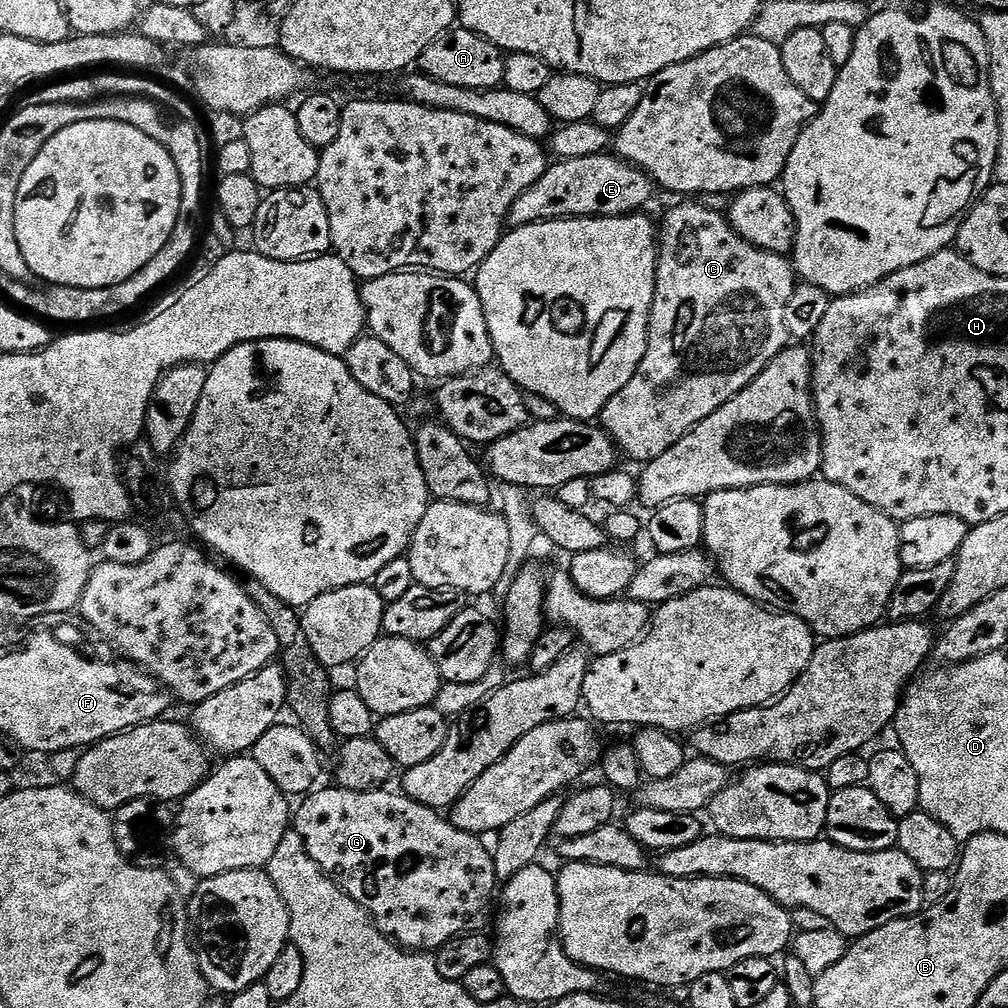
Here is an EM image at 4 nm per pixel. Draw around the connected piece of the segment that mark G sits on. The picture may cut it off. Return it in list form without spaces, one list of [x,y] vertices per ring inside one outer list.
[[[331,787],[313,790],[299,801],[294,831],[304,843],[306,854],[347,896],[368,911],[382,935],[405,950],[432,954],[446,942],[468,932],[480,932],[487,920],[489,923],[498,881],[491,851],[484,849],[479,835],[458,830],[451,819],[443,820],[437,809],[422,806],[399,791],[355,792]]]

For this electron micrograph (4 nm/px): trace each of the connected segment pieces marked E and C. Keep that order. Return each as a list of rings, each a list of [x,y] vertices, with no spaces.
[[[615,154],[556,160],[549,163],[546,174],[542,174],[542,178],[538,178],[538,182],[514,202],[508,224],[512,228],[521,228],[535,224],[537,220],[631,216],[643,209],[640,207],[651,198],[652,188],[653,181],[641,168]]]
[[[676,204],[664,216],[664,221],[658,224],[658,251],[656,254],[656,285],[654,286],[654,302],[650,310],[650,322],[648,323],[648,345],[646,354],[630,382],[606,402],[606,406],[600,411],[598,417],[599,427],[607,432],[614,441],[617,449],[624,452],[632,460],[647,462],[656,460],[666,450],[675,446],[687,432],[694,430],[714,410],[718,410],[726,402],[730,402],[746,387],[768,363],[778,355],[789,343],[790,337],[786,330],[786,302],[790,302],[790,294],[794,294],[798,283],[795,267],[788,256],[779,256],[773,252],[762,250],[750,242],[746,242],[728,223],[728,217],[723,211],[715,212],[712,208],[707,208],[704,204]]]

